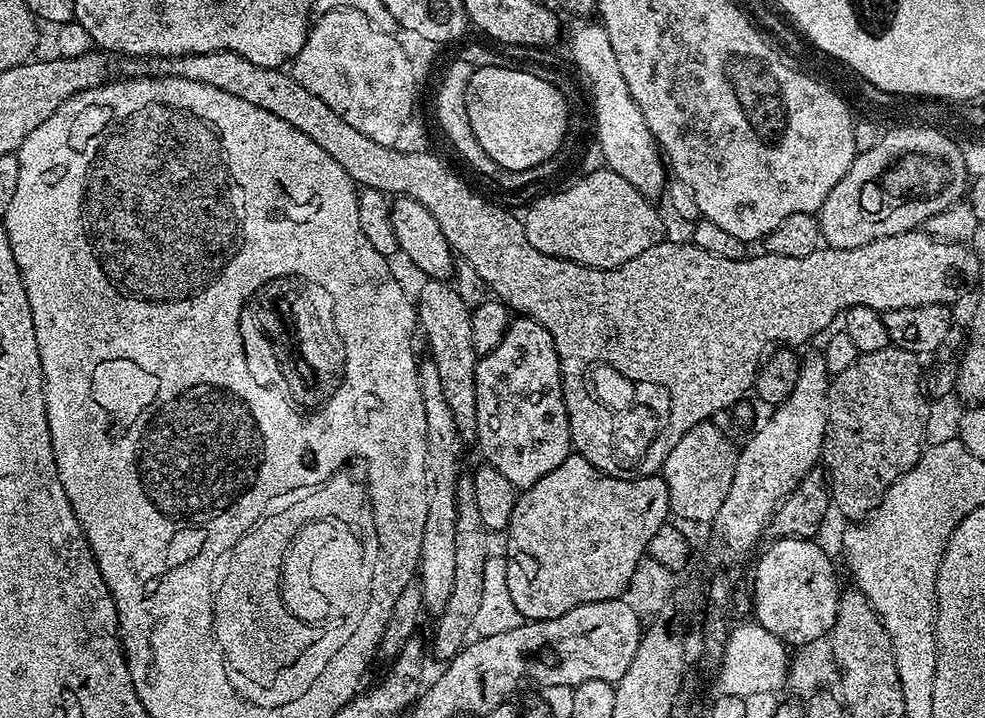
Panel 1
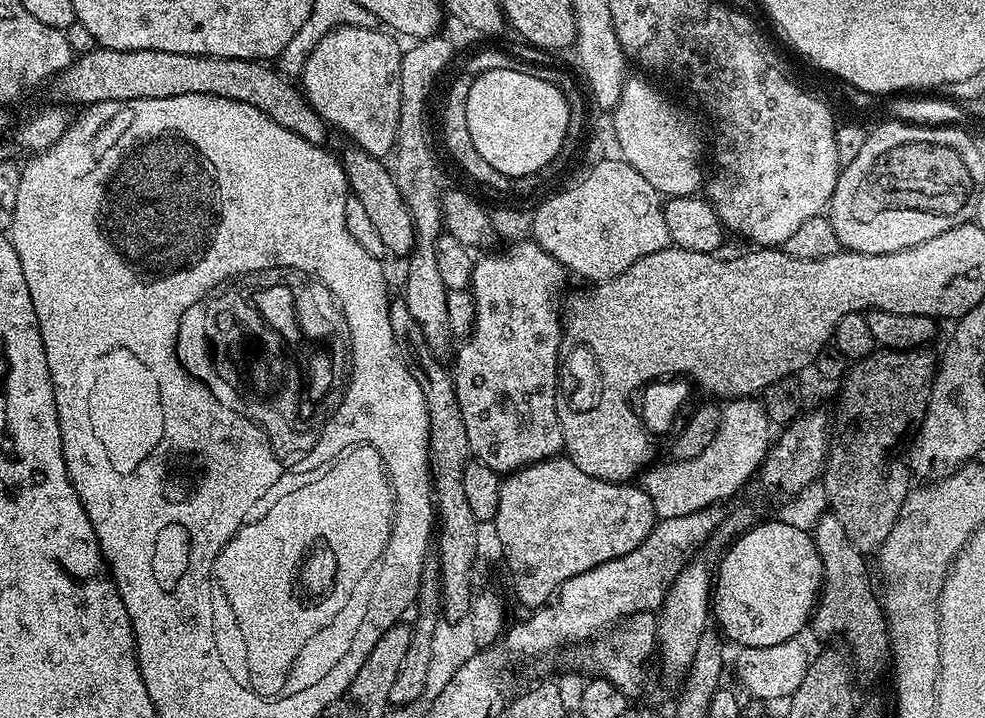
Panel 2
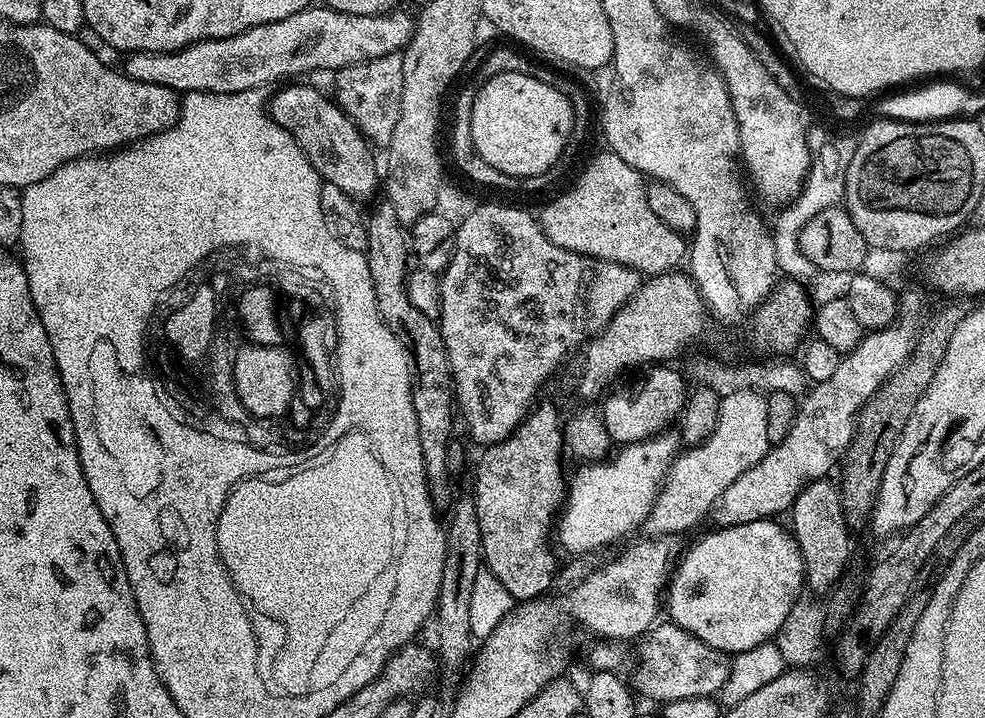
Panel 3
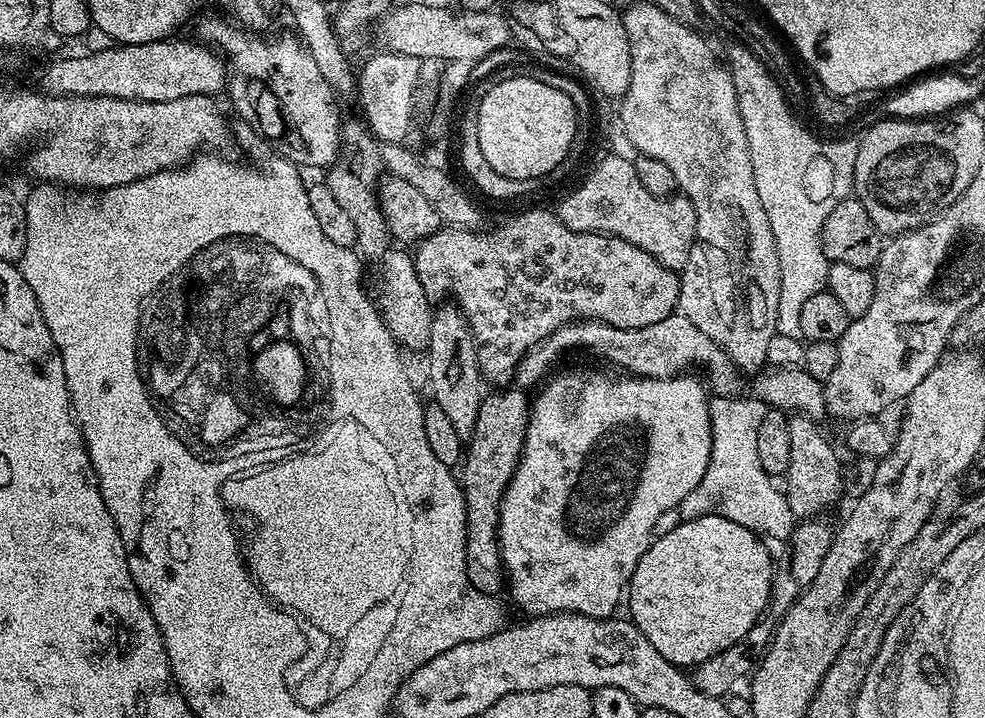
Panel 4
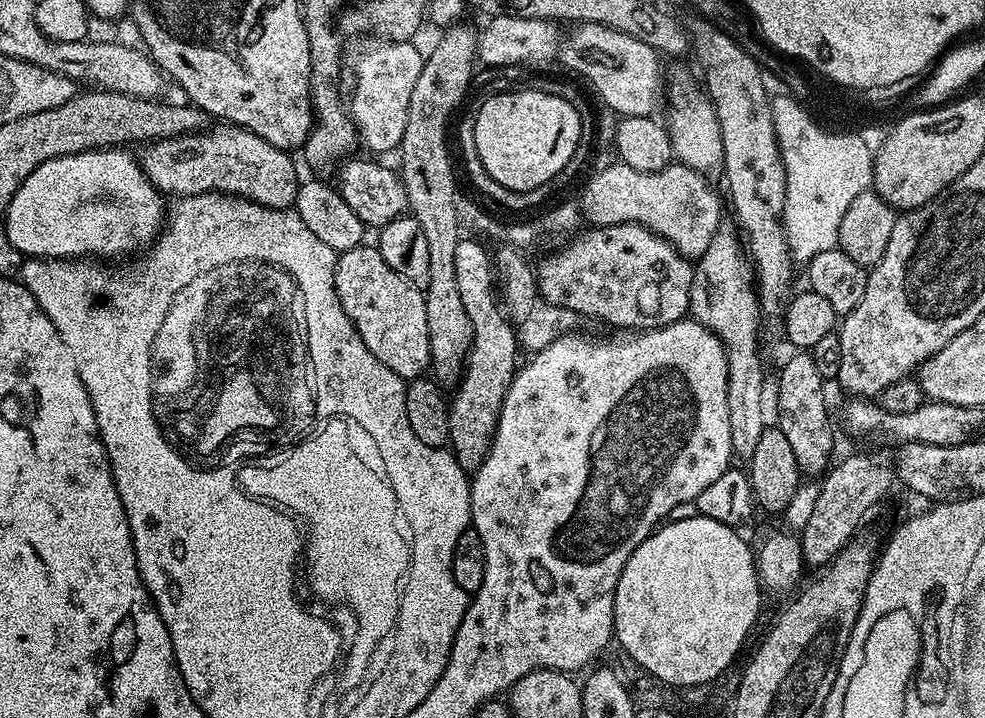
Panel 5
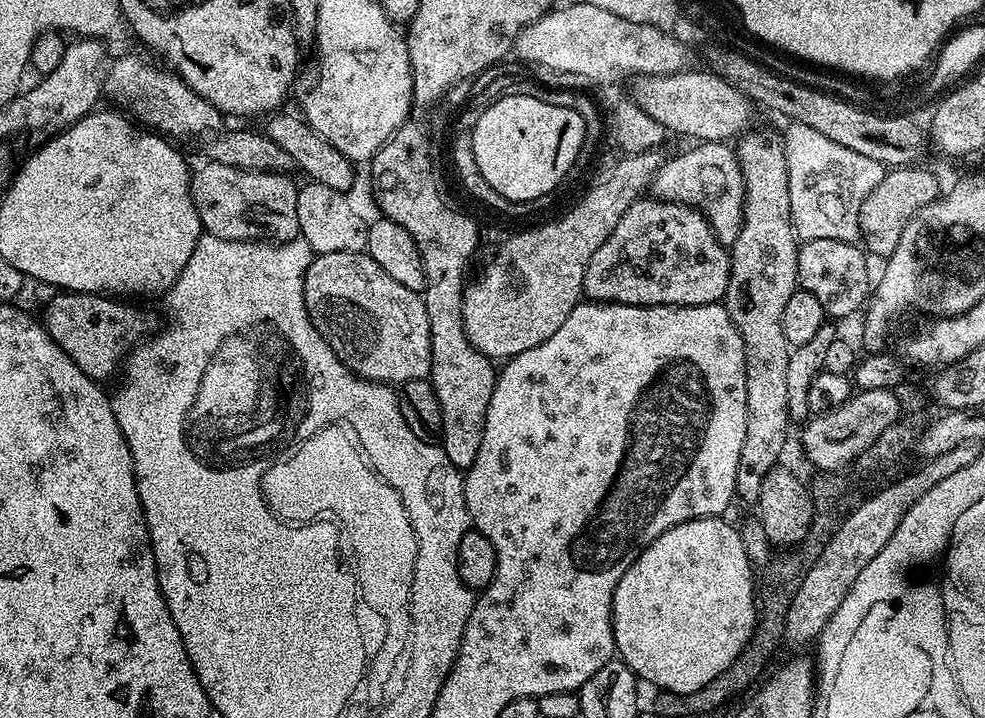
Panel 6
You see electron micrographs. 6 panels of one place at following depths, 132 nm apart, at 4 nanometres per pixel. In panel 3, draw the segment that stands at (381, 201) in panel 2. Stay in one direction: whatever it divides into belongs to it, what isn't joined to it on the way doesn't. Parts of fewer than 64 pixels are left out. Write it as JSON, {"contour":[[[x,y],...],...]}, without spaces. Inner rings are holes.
{"contour":[[[288,82],[276,97],[270,100],[270,115],[278,126],[285,128],[288,133],[296,138],[300,143],[300,149],[310,158],[314,170],[320,175],[321,181],[330,182],[338,186],[338,190],[346,190],[346,194],[357,202],[364,202],[367,196],[372,195],[376,188],[378,190],[378,180],[376,184],[376,160],[372,157],[373,145],[365,140],[360,133],[356,123],[342,111],[340,105],[336,103],[331,95],[323,96],[316,88],[311,88],[304,82]]]}

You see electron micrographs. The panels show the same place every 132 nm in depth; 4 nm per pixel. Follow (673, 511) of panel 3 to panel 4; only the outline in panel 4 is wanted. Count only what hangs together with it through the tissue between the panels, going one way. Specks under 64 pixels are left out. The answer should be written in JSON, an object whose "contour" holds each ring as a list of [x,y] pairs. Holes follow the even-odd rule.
{"contour":[[[716,394],[708,401],[712,427],[710,462],[706,474],[702,474],[702,482],[698,482],[698,486],[694,486],[680,503],[679,515],[682,514],[684,520],[713,514],[725,516],[761,538],[787,541],[794,527],[788,499],[779,487],[772,485],[775,484],[773,477],[762,470],[762,462],[758,459],[758,426],[762,423],[766,405],[757,398],[735,400],[728,395]]]}

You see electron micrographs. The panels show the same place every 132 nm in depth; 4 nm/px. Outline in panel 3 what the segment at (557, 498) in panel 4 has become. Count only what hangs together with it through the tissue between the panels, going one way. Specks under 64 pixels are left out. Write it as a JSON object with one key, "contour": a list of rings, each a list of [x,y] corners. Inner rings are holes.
{"contour":[[[665,430],[648,440],[623,445],[617,456],[612,454],[605,459],[597,459],[595,462],[581,463],[581,468],[573,476],[571,473],[566,484],[564,503],[554,524],[555,543],[557,540],[566,551],[580,556],[583,552],[596,552],[607,544],[618,543],[619,540],[627,541],[629,539],[627,536],[631,532],[639,533],[644,519],[650,514],[652,503],[660,492],[660,485],[664,483],[668,469],[672,467],[672,462],[678,455],[681,444],[681,437],[675,431],[672,433],[672,430]]]}

